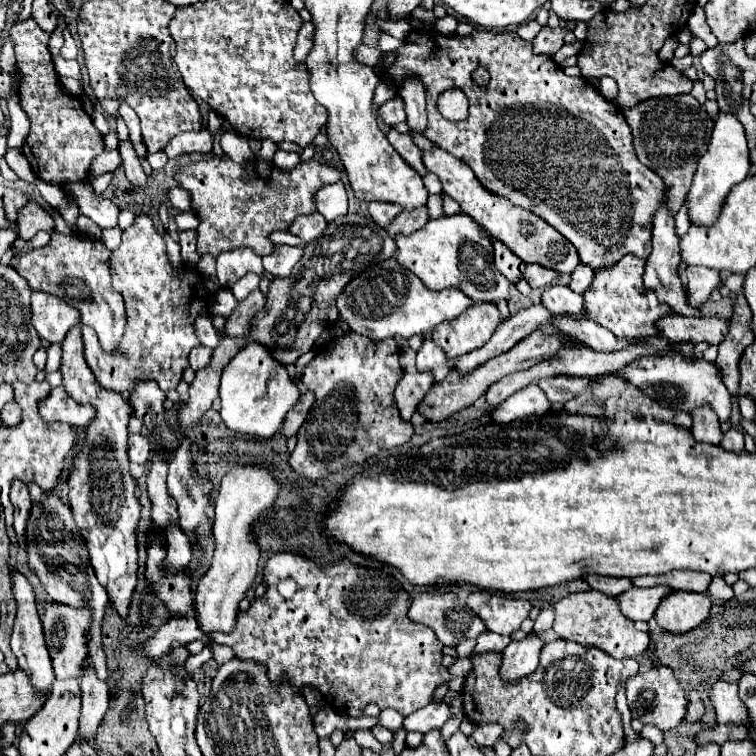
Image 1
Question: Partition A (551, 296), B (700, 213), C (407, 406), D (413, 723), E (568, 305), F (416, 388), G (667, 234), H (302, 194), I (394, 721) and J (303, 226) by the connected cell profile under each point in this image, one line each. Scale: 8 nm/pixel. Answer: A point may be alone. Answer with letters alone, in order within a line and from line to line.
A E
B
C F
D
G
H
I
J

